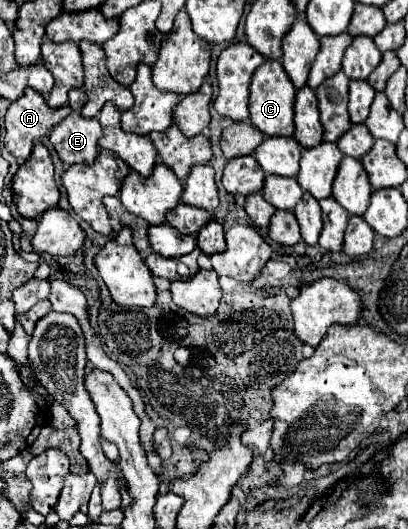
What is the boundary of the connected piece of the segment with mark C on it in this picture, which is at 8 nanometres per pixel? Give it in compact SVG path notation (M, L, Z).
M266 60L250 82L250 122L264 136L292 136L294 134L294 96L296 88L290 84L280 60Z

